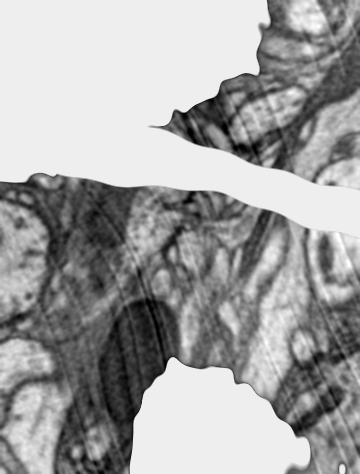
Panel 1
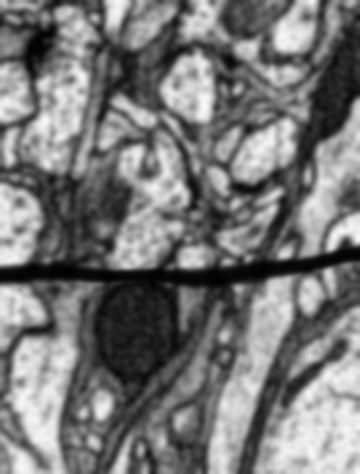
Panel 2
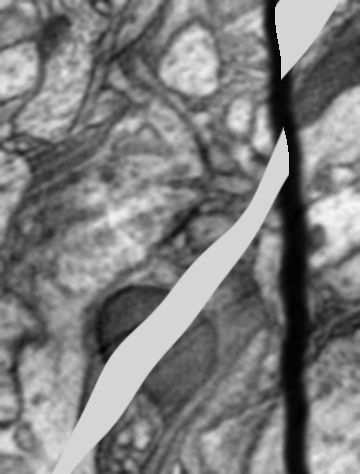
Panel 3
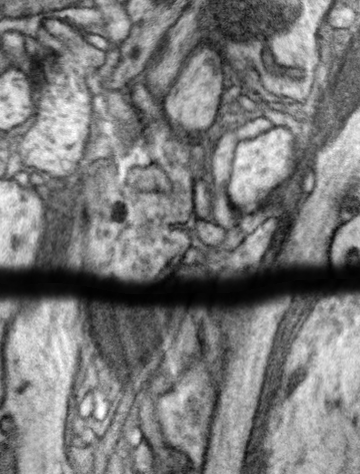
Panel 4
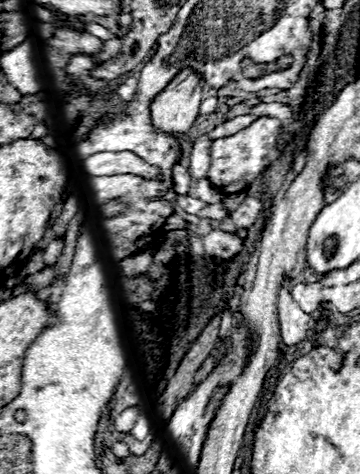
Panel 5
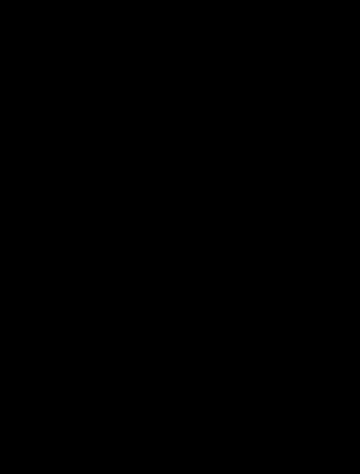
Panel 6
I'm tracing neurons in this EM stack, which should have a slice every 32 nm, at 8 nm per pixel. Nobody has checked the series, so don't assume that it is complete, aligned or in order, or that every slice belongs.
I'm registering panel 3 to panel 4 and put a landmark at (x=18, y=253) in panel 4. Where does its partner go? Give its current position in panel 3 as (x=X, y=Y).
(x=3, y=193)

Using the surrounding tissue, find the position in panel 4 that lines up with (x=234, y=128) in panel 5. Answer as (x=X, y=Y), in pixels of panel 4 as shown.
(x=255, y=131)

